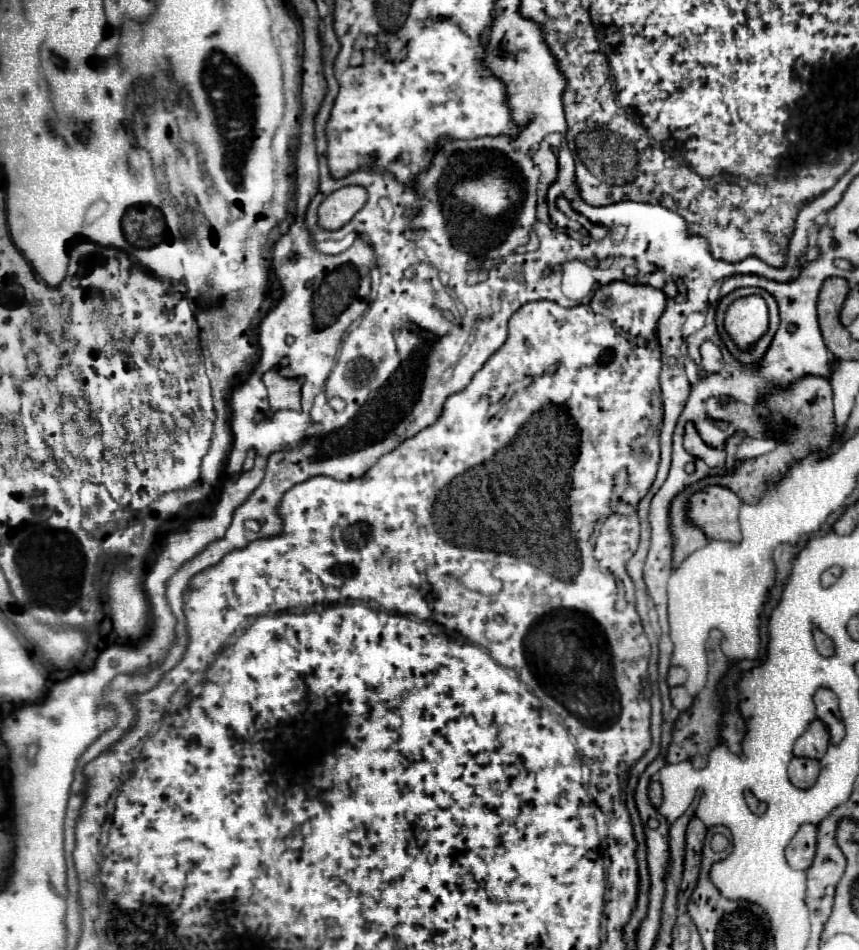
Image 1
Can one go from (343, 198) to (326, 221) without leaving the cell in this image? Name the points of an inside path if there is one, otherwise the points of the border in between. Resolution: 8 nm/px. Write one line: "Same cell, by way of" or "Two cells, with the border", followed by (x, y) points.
Same cell, by way of (328, 209)

